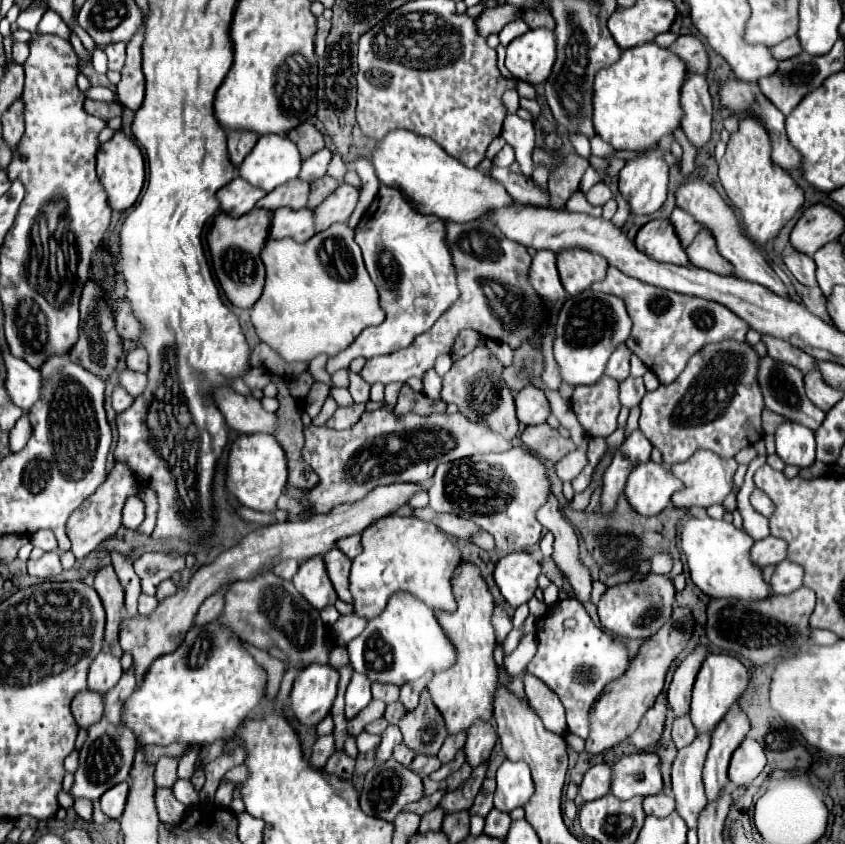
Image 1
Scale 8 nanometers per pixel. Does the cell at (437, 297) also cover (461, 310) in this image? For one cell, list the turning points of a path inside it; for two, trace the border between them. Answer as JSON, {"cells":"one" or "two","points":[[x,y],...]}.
{"cells":"two","points":[[409,344],[417,336],[430,330],[433,324],[439,320],[459,297],[460,292],[456,285],[455,267],[446,244]]}

